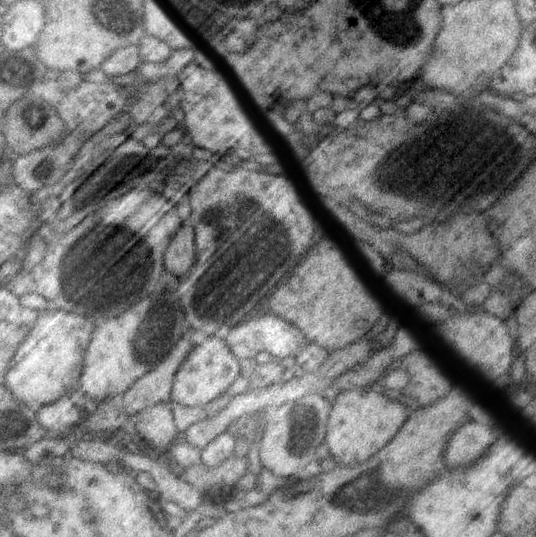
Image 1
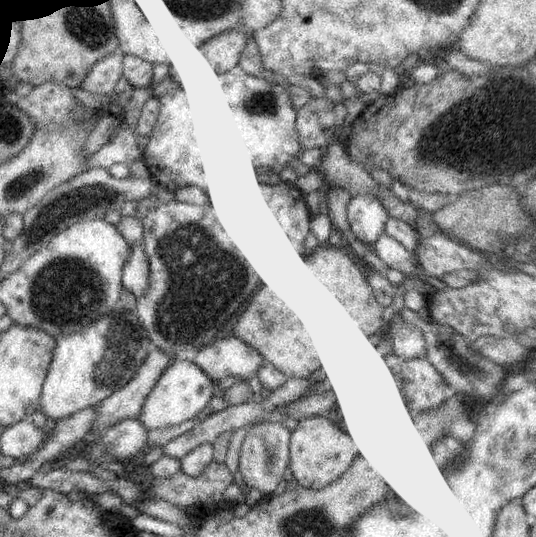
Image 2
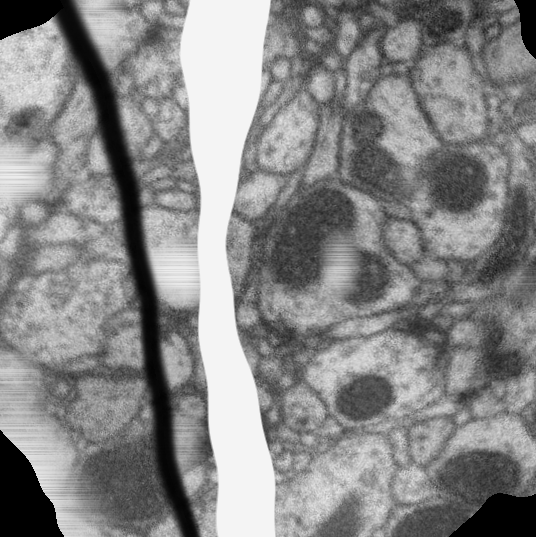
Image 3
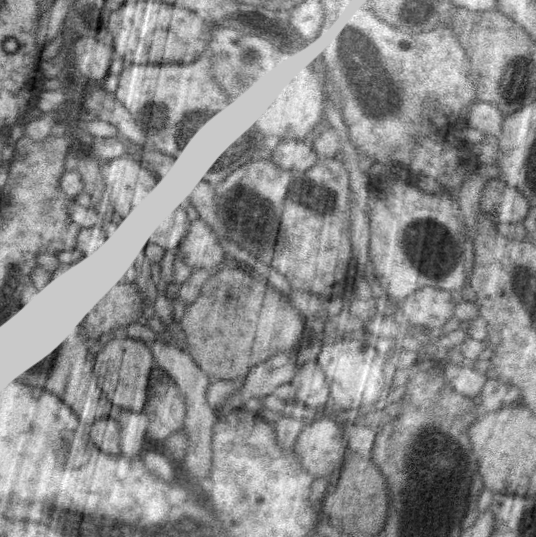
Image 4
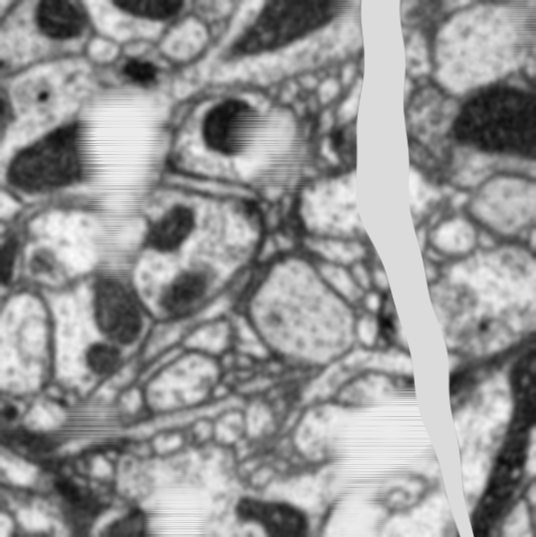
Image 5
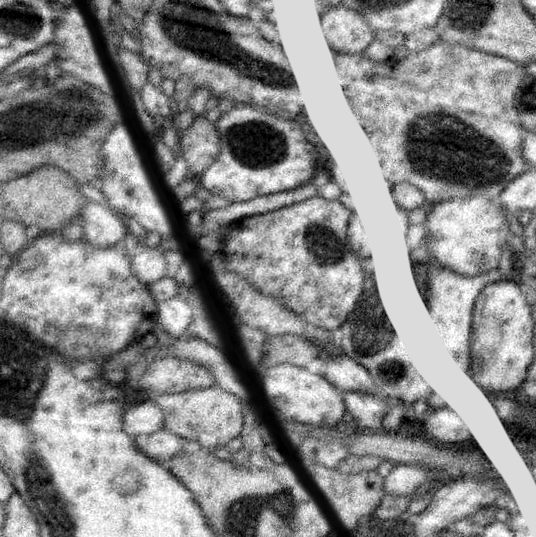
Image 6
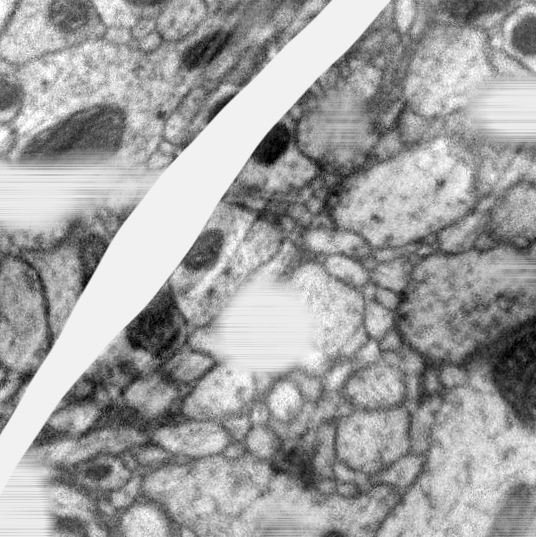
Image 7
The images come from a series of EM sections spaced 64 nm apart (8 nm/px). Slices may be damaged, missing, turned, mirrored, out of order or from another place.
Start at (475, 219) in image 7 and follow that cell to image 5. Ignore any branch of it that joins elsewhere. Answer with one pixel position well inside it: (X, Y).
(454, 237)

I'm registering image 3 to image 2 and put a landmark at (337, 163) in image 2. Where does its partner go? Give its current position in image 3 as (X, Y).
(264, 383)

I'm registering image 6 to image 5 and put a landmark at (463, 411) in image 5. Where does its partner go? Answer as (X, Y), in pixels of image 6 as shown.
(89, 410)

